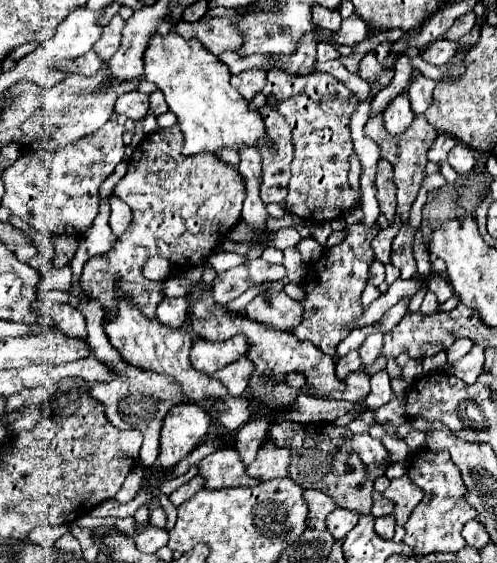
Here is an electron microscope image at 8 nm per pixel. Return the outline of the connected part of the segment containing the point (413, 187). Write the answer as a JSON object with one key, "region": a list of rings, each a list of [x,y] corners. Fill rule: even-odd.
{"region":[[[377,113],[373,117],[369,117],[367,125],[365,125],[365,135],[371,137],[379,149],[381,149],[381,159],[387,159],[391,165],[393,165],[393,171],[395,171],[395,185],[397,185],[397,211],[401,213],[403,217],[403,223],[407,221],[407,215],[409,215],[409,209],[417,197],[417,191],[425,179],[425,165],[427,165],[427,149],[431,147],[433,139],[437,137],[437,131],[433,125],[427,123],[427,119],[423,115],[417,117],[417,121],[413,121],[413,125],[401,133],[401,135],[391,135],[385,131],[383,127],[383,115]]]}

